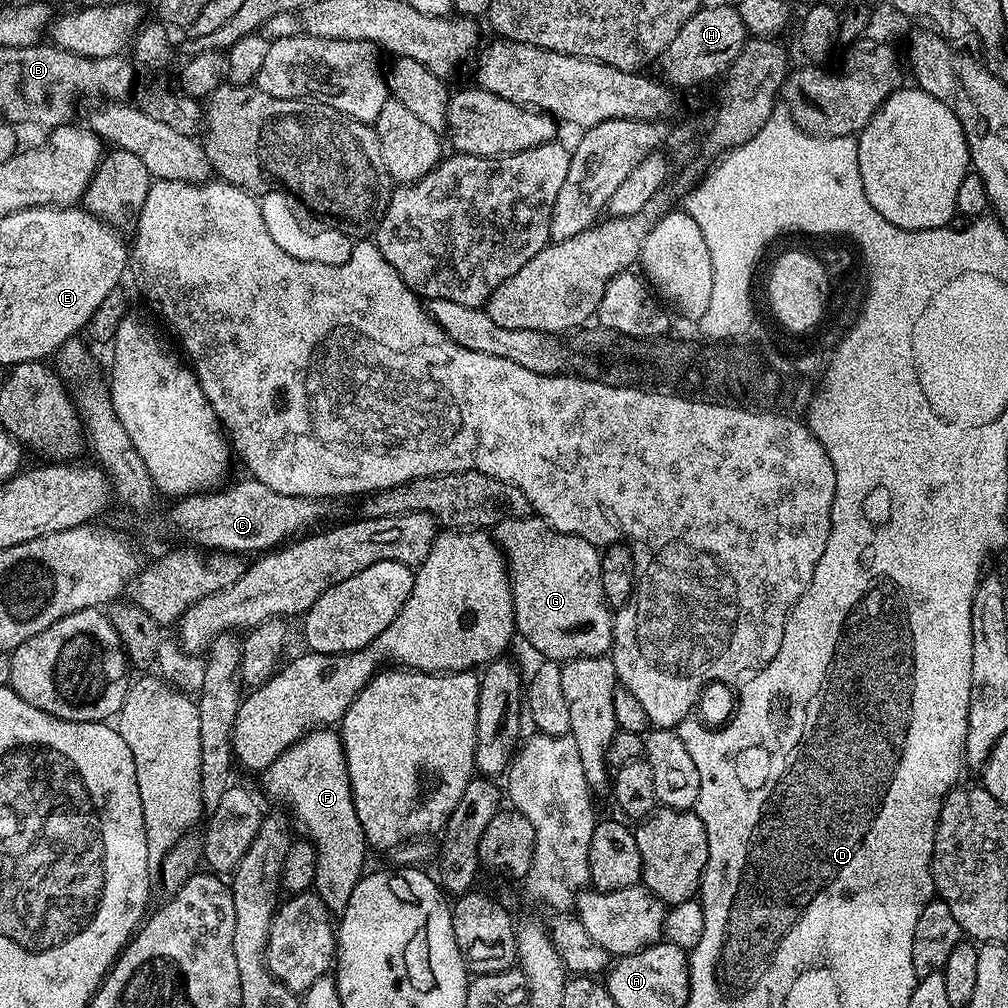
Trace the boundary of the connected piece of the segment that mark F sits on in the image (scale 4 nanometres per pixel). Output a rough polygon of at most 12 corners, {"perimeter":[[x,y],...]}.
{"perimeter":[[339,731],[258,780],[315,846],[316,895],[344,912],[370,845]]}

